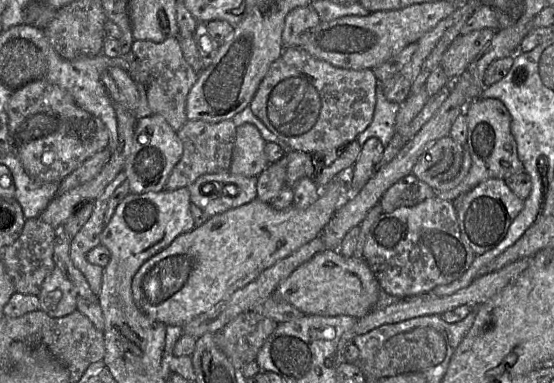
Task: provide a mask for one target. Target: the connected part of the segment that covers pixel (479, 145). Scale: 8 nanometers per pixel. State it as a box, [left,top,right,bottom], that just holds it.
[436,98,524,201]

